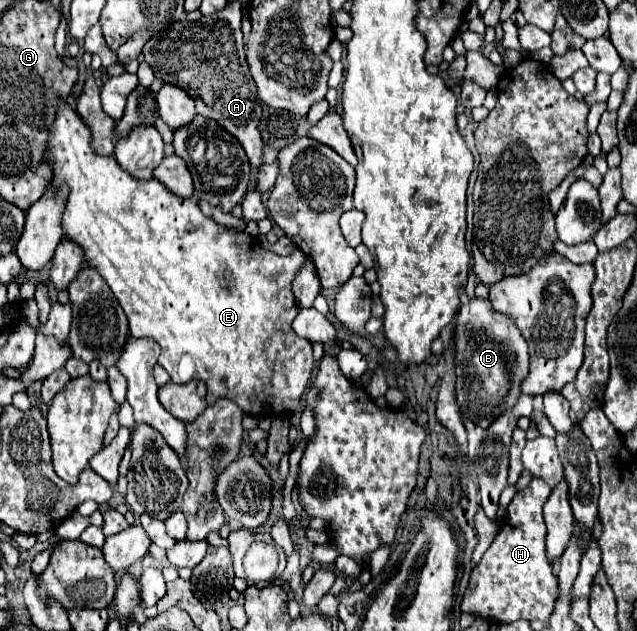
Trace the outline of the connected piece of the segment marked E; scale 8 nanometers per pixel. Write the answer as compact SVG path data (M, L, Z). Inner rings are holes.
M63 102L59 106L57 112L57 120L51 128L51 142L49 142L49 152L47 158L53 162L53 186L59 186L61 182L67 182L71 192L67 198L67 206L63 212L63 230L67 234L67 238L71 238L73 242L77 242L83 252L85 252L85 264L91 264L97 268L97 272L105 278L105 282L109 284L109 288L113 290L115 298L119 300L121 308L127 314L129 320L129 330L131 336L149 336L155 342L159 342L161 346L161 356L159 356L159 364L169 372L173 382L185 382L189 380L189 372L185 372L185 360L193 364L193 374L191 378L199 378L207 384L207 406L213 406L219 398L227 398L233 400L245 414L251 416L273 416L273 414L293 414L309 386L309 380L313 376L313 350L311 350L311 342L307 342L305 338L299 338L291 324L295 320L295 316L299 314L299 306L295 302L293 290L291 290L291 282L297 276L297 272L307 264L313 262L307 254L303 254L303 250L295 250L289 256L279 256L267 248L263 248L251 234L247 232L237 232L229 226L221 226L215 220L207 218L201 214L199 206L197 206L197 198L175 198L161 182L157 182L155 178L141 182L135 178L129 178L129 174L125 170L121 170L117 166L117 162L111 156L97 156L91 148L89 148L89 130L83 124L83 120L79 118L79 114L67 104Z

